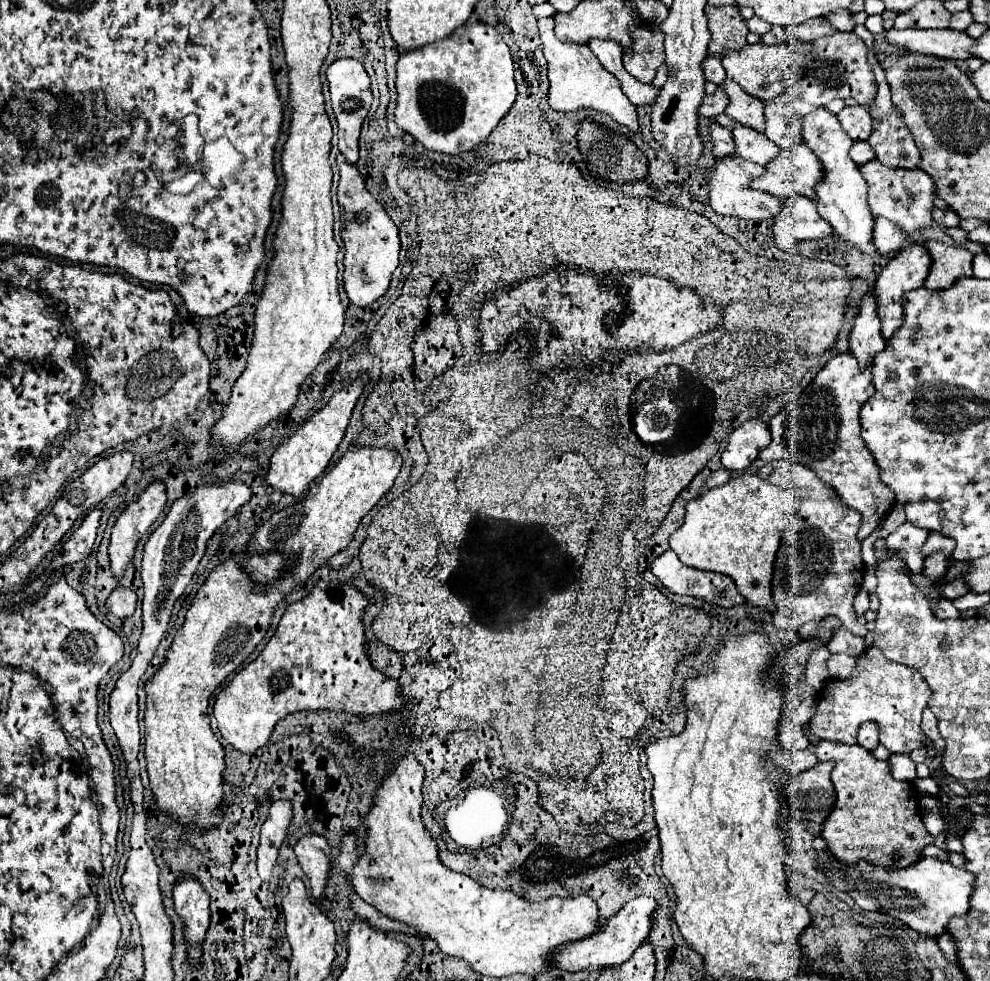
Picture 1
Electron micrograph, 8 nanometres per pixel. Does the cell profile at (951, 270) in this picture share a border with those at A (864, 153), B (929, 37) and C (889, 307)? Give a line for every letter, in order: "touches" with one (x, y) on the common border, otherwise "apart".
A: apart
B: apart
C: touches (930, 261)

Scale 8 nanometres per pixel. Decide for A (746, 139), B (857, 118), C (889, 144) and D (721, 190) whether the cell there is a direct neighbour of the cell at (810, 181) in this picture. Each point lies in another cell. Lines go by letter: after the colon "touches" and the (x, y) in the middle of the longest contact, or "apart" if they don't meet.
A: touches (774, 159)
B: apart
C: apart
D: touches (760, 189)

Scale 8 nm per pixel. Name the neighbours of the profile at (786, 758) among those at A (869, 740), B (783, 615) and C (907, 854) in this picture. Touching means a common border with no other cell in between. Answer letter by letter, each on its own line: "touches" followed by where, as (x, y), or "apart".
A: apart
B: apart
C: touches (815, 754)

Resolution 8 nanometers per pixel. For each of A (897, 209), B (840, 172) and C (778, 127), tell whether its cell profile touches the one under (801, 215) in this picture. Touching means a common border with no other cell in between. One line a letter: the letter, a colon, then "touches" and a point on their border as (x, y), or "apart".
A: apart
B: touches (823, 216)
C: apart

